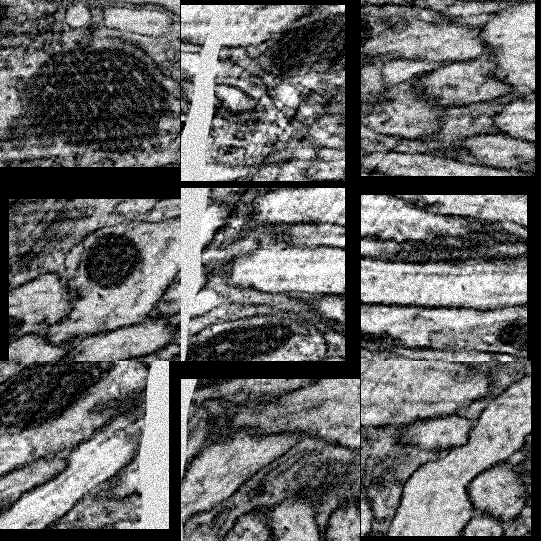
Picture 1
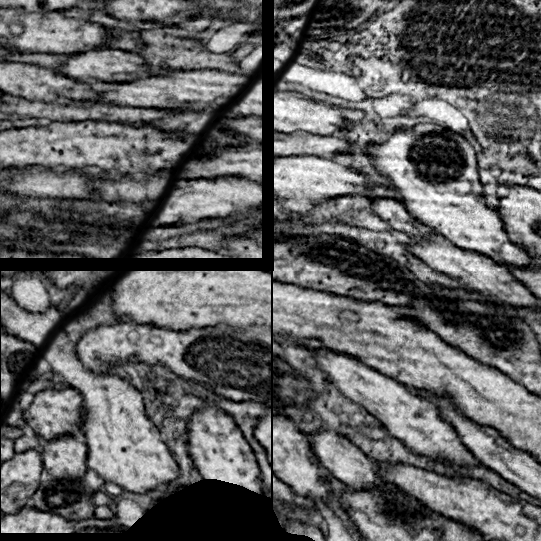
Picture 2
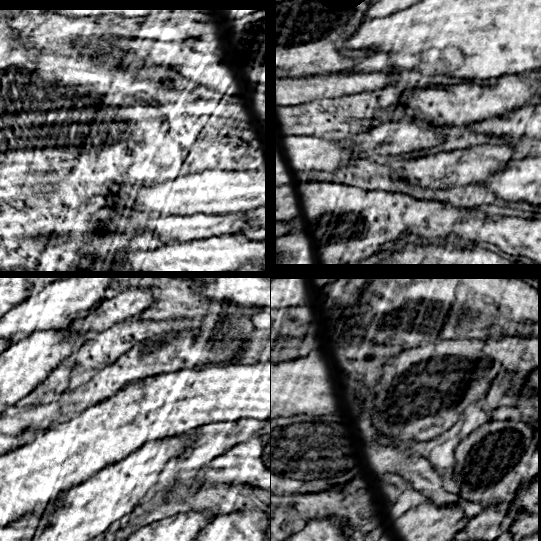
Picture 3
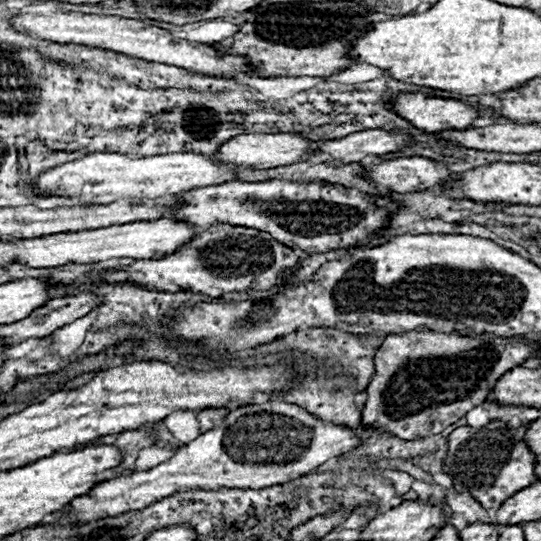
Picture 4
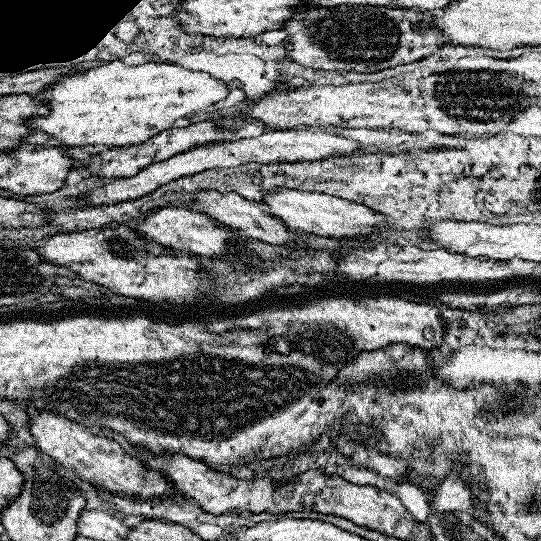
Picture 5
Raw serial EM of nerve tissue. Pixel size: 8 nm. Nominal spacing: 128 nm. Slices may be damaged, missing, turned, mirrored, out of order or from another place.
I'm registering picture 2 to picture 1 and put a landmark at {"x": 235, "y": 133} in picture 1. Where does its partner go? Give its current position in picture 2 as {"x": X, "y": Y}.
{"x": 312, "y": 42}

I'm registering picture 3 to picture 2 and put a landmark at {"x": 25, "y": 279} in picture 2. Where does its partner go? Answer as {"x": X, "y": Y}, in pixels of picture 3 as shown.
{"x": 513, "y": 365}

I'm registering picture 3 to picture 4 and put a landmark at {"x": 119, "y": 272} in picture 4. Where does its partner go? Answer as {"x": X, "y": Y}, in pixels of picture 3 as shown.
{"x": 137, "y": 290}

